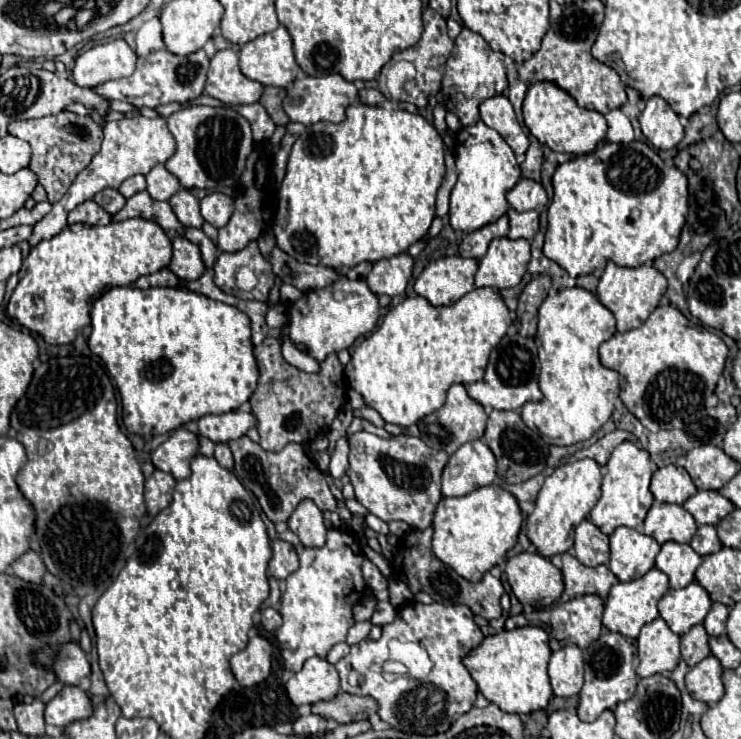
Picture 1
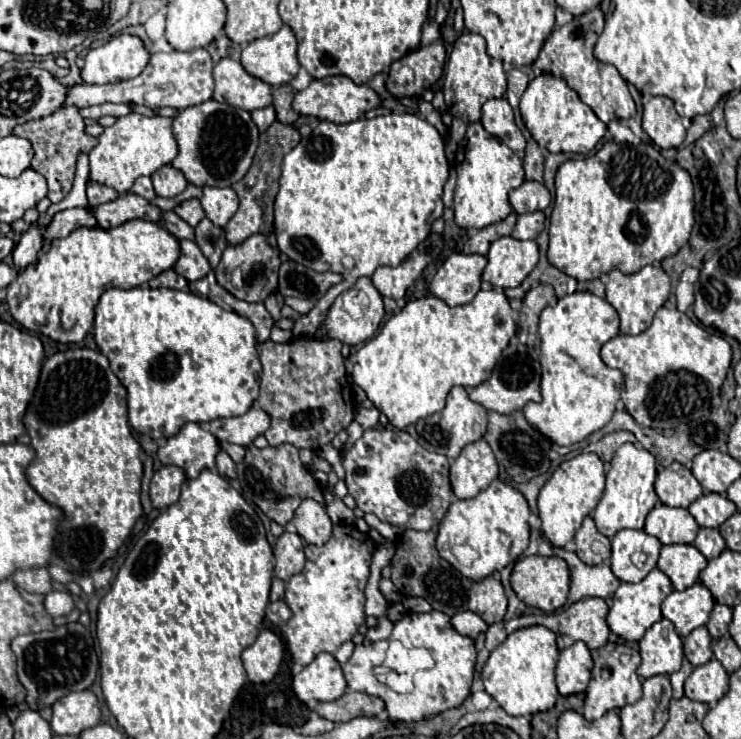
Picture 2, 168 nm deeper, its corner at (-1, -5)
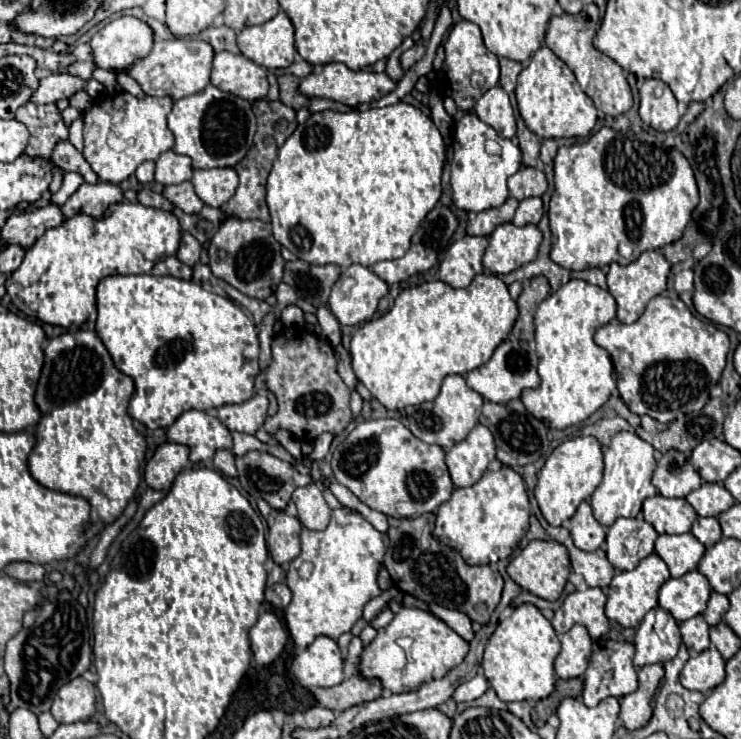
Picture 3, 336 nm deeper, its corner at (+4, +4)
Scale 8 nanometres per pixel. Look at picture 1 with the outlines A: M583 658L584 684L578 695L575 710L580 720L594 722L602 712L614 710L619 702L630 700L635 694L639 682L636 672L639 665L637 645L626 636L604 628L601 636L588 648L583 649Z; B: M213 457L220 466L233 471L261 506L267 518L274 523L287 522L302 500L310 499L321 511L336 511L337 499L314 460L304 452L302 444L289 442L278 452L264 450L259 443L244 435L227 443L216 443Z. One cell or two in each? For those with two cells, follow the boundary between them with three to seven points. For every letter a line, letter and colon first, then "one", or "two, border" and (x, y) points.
A: one
B: two, border (227, 442), (233, 457), (233, 470)

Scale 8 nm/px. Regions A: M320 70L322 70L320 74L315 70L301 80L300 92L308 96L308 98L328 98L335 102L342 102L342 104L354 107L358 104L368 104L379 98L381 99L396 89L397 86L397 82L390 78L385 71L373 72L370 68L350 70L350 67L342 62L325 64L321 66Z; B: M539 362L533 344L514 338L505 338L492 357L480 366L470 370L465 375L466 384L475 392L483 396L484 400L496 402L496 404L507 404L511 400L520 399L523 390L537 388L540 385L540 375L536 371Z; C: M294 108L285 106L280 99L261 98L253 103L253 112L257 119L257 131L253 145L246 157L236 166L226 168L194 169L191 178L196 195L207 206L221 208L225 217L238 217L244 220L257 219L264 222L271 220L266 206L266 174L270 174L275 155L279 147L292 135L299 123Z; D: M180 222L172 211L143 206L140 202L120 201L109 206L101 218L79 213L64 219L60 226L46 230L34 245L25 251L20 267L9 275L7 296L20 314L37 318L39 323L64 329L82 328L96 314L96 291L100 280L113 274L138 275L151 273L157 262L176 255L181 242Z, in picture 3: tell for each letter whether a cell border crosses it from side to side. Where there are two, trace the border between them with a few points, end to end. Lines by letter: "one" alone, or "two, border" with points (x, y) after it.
A: one
B: one
C: two, border (233, 167), (238, 176), (238, 185), (234, 193), (221, 207)
D: one

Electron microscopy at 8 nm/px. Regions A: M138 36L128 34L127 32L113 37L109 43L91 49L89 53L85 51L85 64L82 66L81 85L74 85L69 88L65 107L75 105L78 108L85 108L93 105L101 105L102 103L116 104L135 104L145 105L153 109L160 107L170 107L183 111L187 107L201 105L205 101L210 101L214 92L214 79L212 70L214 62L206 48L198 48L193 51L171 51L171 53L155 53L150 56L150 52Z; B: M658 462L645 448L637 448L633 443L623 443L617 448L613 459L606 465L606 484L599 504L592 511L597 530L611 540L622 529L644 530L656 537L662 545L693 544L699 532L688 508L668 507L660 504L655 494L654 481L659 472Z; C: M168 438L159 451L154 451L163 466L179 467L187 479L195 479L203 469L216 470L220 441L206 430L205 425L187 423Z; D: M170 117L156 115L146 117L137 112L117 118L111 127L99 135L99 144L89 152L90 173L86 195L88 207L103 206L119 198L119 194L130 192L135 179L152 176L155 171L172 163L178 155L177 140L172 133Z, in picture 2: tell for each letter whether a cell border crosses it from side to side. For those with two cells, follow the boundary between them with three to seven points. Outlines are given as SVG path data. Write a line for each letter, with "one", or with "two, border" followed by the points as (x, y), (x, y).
A: two, border (150, 56), (141, 72), (132, 78), (110, 83), (83, 83)
B: two, border (658, 503), (646, 514), (644, 529)
C: one
D: two, border (88, 181), (112, 186), (119, 193)

